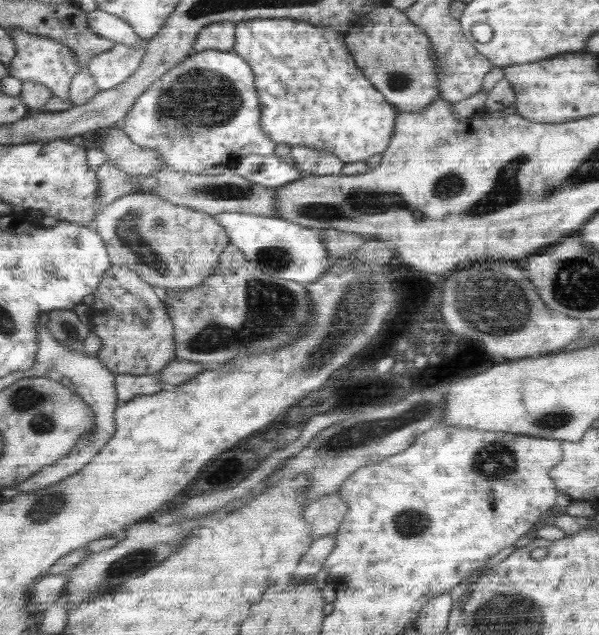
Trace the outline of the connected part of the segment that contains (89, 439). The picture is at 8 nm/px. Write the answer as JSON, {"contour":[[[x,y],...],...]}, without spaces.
{"contour":[[[39,322],[39,350],[37,353],[37,361],[39,364],[43,363],[47,367],[53,367],[59,376],[67,376],[71,382],[76,386],[76,392],[89,403],[94,409],[97,416],[95,416],[95,428],[89,436],[81,438],[79,444],[77,444],[76,451],[71,452],[69,456],[61,459],[61,461],[51,464],[39,471],[38,474],[31,476],[31,479],[24,481],[21,485],[17,486],[18,493],[23,492],[37,492],[51,486],[55,483],[59,483],[65,478],[69,478],[71,475],[77,474],[83,468],[86,468],[89,463],[93,462],[97,455],[101,453],[101,450],[109,444],[109,441],[113,439],[113,436],[117,433],[117,408],[121,403],[119,399],[119,391],[117,385],[115,385],[115,374],[109,369],[99,356],[90,356],[79,351],[74,351],[69,347],[66,347],[64,343],[60,343],[55,336],[55,332],[49,328],[48,324],[41,324]]]}

